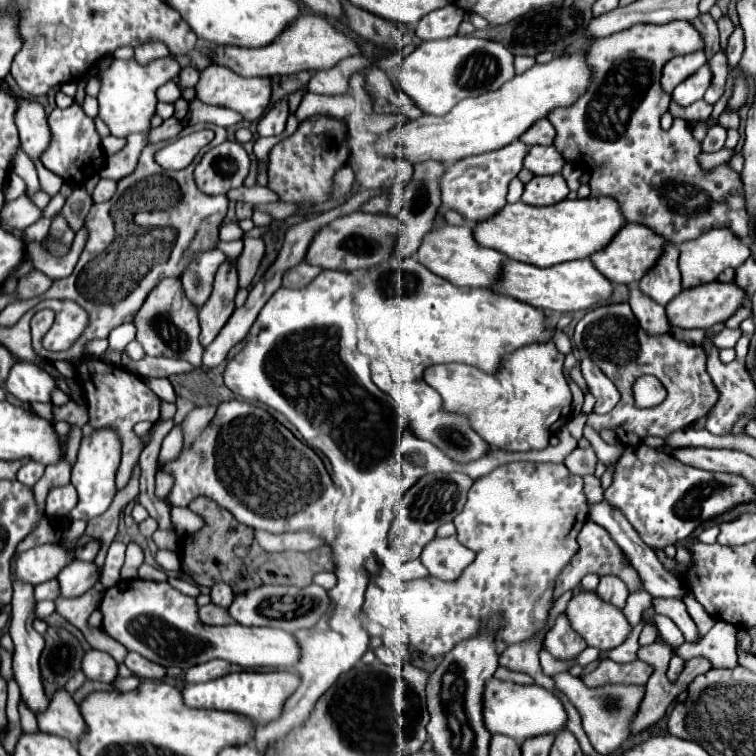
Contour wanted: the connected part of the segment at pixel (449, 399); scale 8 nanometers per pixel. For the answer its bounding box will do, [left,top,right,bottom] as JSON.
[424,341,572,451]

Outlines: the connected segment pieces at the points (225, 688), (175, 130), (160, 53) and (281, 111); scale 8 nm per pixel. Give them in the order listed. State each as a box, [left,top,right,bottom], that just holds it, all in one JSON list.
[[180,671,298,725],[150,117,182,143],[136,41,170,63],[258,101,288,137]]

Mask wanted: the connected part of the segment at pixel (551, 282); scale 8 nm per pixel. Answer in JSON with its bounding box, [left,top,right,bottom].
[492,259,614,313]

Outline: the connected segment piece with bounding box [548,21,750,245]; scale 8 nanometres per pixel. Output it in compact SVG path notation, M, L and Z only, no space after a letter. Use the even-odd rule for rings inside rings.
M672 21L666 25L636 25L604 39L596 39L596 45L592 45L592 49L586 53L586 63L592 71L588 89L570 107L556 107L548 113L548 121L556 129L554 147L564 153L568 163L582 161L584 165L590 165L592 195L612 195L622 205L626 221L646 225L674 245L698 239L704 231L714 227L728 227L740 239L750 233L740 173L736 173L730 163L722 163L714 169L702 169L698 161L702 143L694 139L692 127L686 121L676 121L668 131L660 127L660 115L668 111L670 103L670 95L660 87L662 67L672 57L686 55L702 47L702 37L688 21Z

